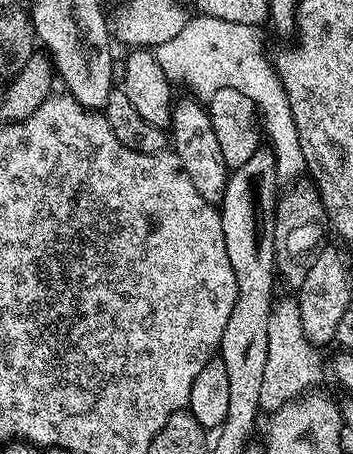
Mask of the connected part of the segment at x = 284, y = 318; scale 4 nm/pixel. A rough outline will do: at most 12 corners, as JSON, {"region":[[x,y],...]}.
{"region":[[294,295],[269,314],[260,409],[274,414],[319,380]]}

